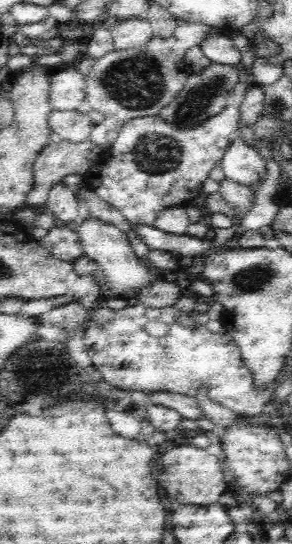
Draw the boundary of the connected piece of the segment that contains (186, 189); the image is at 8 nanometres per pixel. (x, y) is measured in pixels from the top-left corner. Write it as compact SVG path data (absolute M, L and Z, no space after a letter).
M244 67L239 72L239 82L232 89L230 103L218 115L209 117L200 125L178 129L166 123L159 115L131 119L128 123L120 125L114 142L96 159L93 167L81 179L81 183L88 187L88 190L94 190L98 198L118 210L133 227L152 226L163 209L174 206L185 207L188 203L194 203L194 199L201 194L202 183L209 178L234 140L234 129L238 127L238 109L251 78L246 74Z

